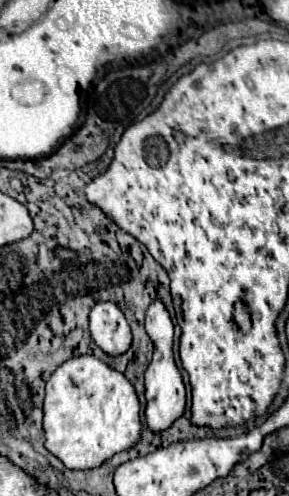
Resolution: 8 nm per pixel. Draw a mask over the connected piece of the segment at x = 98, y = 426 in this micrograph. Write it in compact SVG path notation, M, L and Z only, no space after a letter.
M92 355L64 361L46 381L44 433L46 449L68 469L94 469L112 455L140 441L140 403L130 381Z

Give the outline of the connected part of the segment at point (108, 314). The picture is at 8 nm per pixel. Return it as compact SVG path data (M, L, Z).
M96 303L90 309L90 333L96 345L108 355L122 355L132 343L124 313L114 303Z

